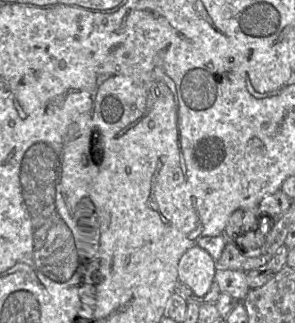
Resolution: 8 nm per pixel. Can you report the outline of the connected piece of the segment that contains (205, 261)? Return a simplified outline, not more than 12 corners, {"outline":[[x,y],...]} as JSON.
{"outline":[[195,245],[181,256],[178,280],[197,296],[214,281],[216,264]]}

